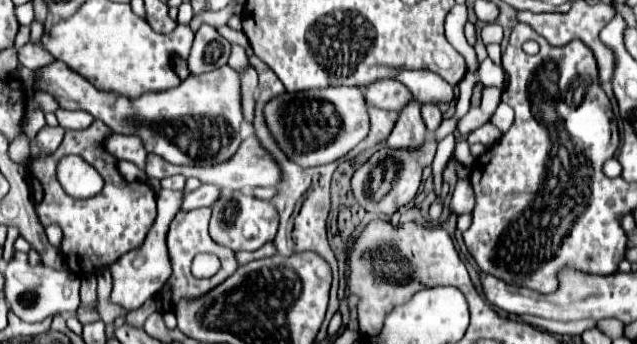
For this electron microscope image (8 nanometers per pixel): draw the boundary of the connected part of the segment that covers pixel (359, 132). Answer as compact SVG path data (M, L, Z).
M324 87L298 93L286 91L266 101L264 119L276 145L300 167L316 167L340 159L368 135L370 127L368 107L360 87Z

